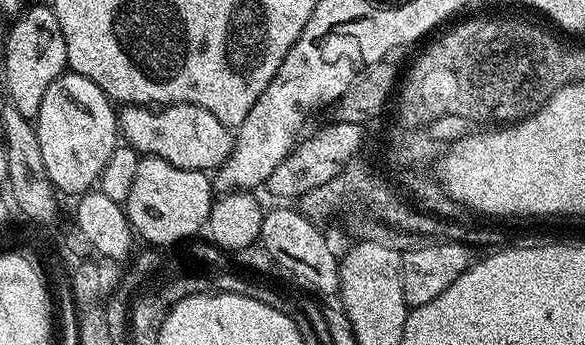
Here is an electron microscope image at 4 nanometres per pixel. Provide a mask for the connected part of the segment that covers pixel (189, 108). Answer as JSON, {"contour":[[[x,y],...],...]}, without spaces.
{"contour":[[[126,104],[119,112],[119,132],[124,143],[141,156],[163,158],[171,162],[171,166],[204,173],[221,167],[231,154],[235,139],[230,125],[219,122],[211,110],[203,110],[203,106],[194,104]]]}

